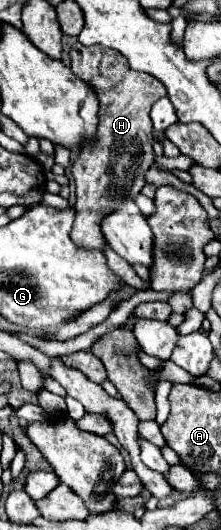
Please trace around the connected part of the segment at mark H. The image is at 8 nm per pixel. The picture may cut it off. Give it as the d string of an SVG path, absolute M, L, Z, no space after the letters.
M73 44L71 52L71 70L85 82L89 82L99 98L99 128L97 128L97 142L95 144L83 144L81 156L73 162L71 172L77 184L77 202L75 202L75 222L71 230L71 240L75 242L77 248L83 250L97 250L105 252L107 240L99 228L103 216L107 212L113 212L123 200L135 200L137 194L141 194L141 188L145 186L145 172L153 166L155 154L153 154L153 140L155 140L155 130L149 118L151 104L155 100L167 96L167 90L155 76L147 76L145 72L135 72L133 68L127 68L127 60L119 56L113 48L103 48L103 46L83 46L83 44Z

